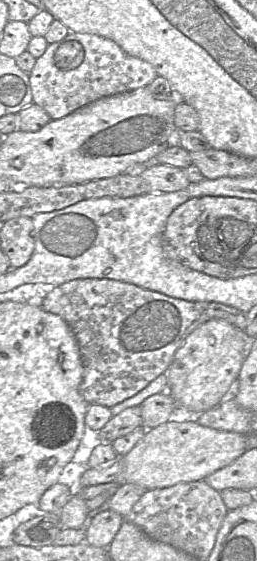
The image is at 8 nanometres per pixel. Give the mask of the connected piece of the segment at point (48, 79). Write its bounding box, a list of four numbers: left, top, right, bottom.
[29,32,158,120]

